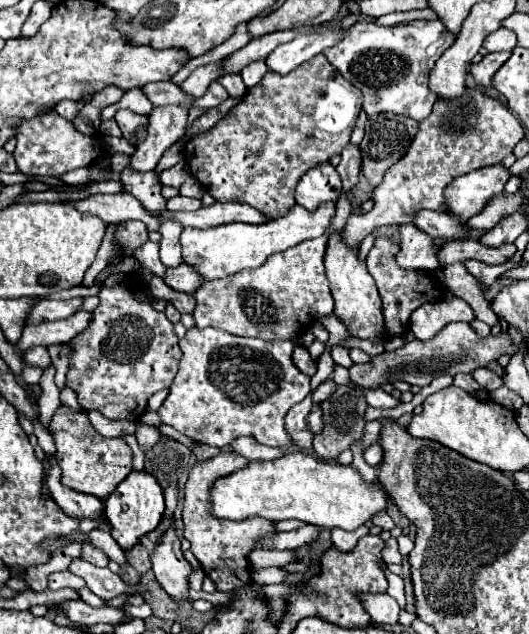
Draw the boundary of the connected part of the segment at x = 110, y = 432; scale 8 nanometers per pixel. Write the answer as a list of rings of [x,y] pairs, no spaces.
[[[89,411],[89,423],[103,437],[121,437],[123,433],[135,433],[135,423],[131,421],[111,421],[103,417],[99,411]]]

